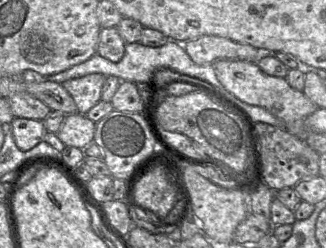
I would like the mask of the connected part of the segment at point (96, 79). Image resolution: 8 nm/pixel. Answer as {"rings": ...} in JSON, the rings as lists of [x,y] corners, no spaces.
{"rings":[[[92,73],[80,78],[69,79],[62,83],[73,97],[78,113],[86,115],[101,100],[106,77],[104,74]]]}

